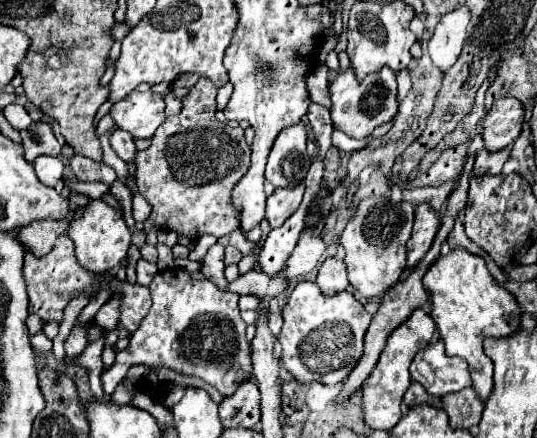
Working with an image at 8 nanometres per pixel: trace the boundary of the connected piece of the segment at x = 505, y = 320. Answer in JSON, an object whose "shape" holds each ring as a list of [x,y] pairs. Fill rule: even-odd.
{"shape":[[[453,249],[447,257],[439,257],[423,277],[423,285],[431,295],[431,317],[445,341],[447,353],[467,361],[471,387],[485,403],[493,391],[493,363],[483,353],[483,341],[485,337],[509,337],[519,329],[521,309],[515,295],[499,287],[489,275],[485,261],[465,249]]]}

